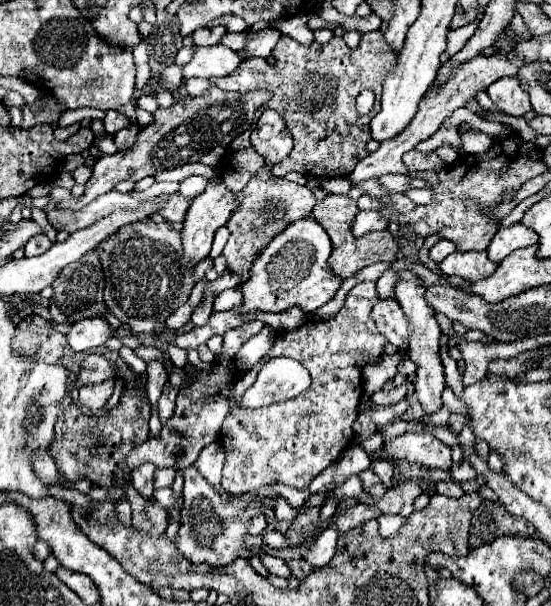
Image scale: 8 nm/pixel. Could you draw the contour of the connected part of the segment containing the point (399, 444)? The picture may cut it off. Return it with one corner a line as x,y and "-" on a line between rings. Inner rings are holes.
406,432
382,448
384,456
388,456
394,466
396,460
408,460
408,462
418,462
428,468
440,468
440,470
450,470
452,466
452,454
450,448
436,440
432,434
416,434
416,432

